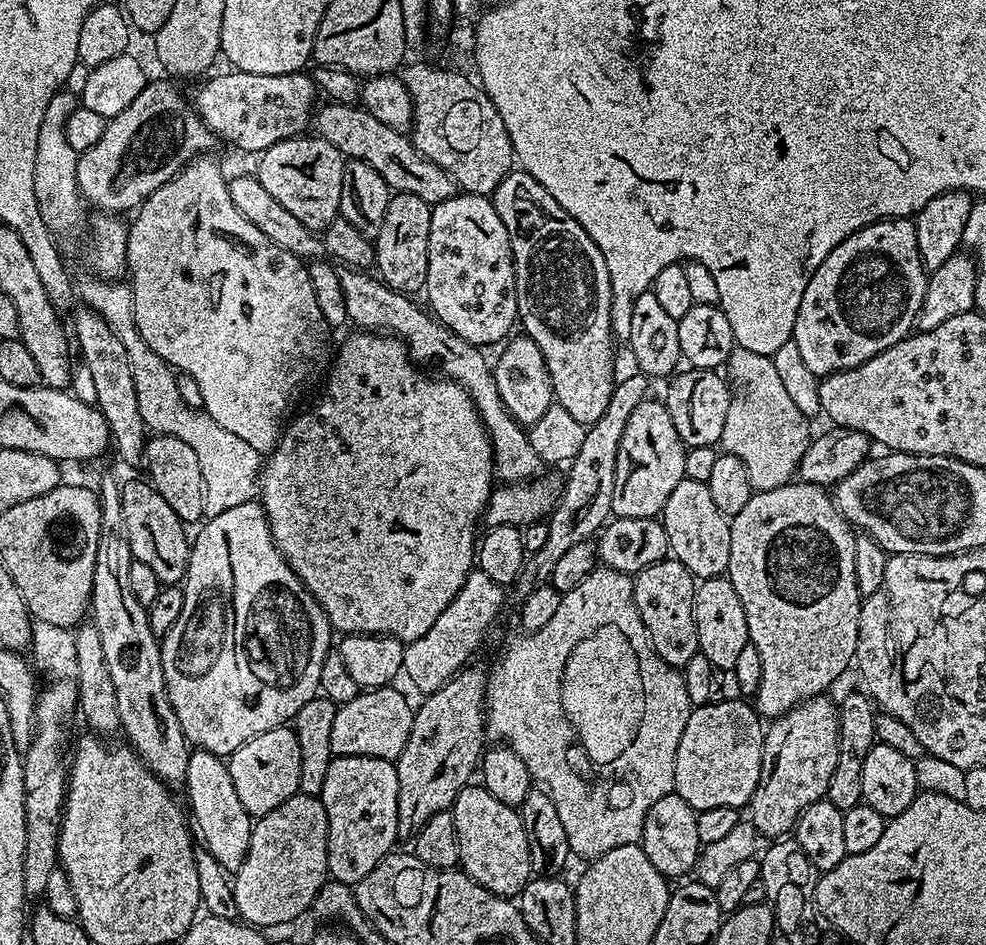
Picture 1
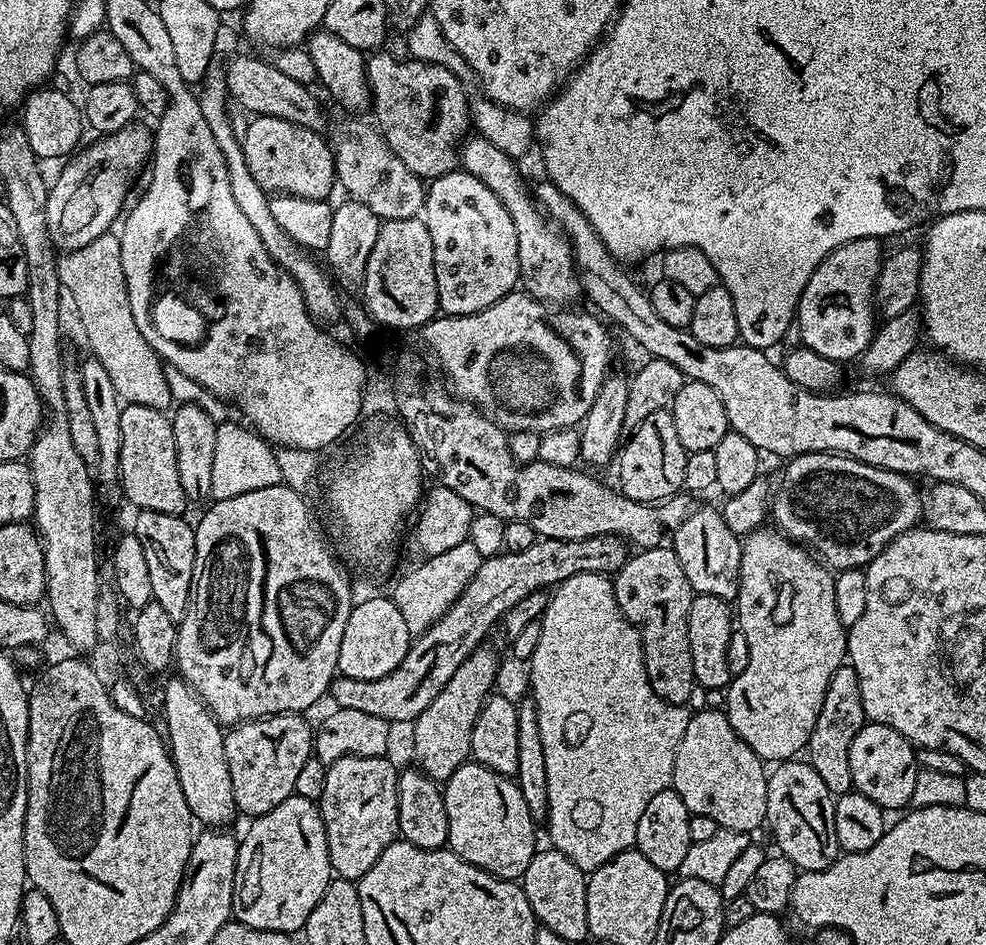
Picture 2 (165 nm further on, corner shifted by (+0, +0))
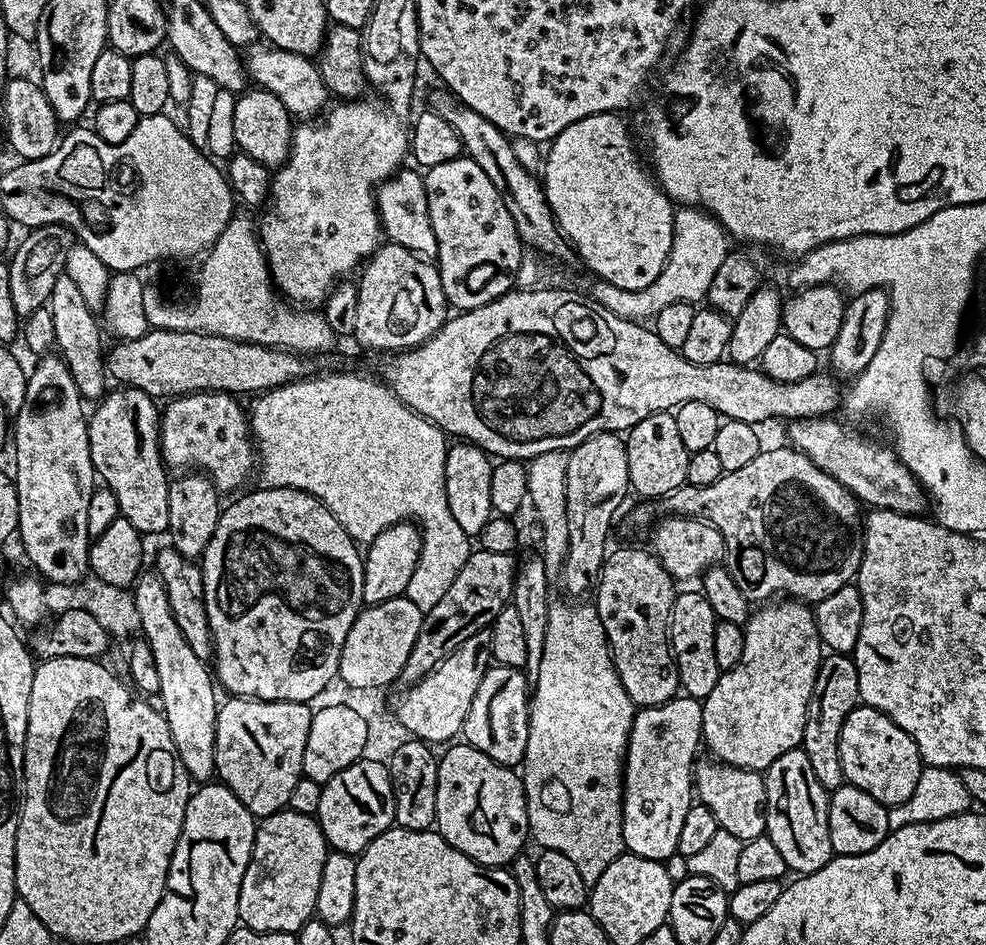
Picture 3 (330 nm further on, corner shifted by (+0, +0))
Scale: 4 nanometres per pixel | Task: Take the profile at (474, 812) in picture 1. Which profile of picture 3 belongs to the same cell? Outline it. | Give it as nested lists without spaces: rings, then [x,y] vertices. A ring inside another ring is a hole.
[[[456,742],[443,749],[438,760],[438,790],[436,791],[435,831],[440,833],[454,850],[466,854],[474,862],[487,868],[503,868],[511,865],[517,856],[525,851],[524,843],[529,843],[528,803],[524,797],[524,782],[506,764],[496,764],[482,750],[467,742]]]

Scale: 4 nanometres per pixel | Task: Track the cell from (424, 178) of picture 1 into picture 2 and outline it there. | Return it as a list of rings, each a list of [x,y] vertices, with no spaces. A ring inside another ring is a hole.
[[[237,54],[227,61],[224,69],[228,95],[252,112],[253,117],[273,116],[286,122],[294,122],[303,128],[323,129],[324,112],[316,101],[313,89],[302,82],[294,82],[294,78],[286,78],[282,70],[275,68],[267,59],[259,60],[256,56]]]

